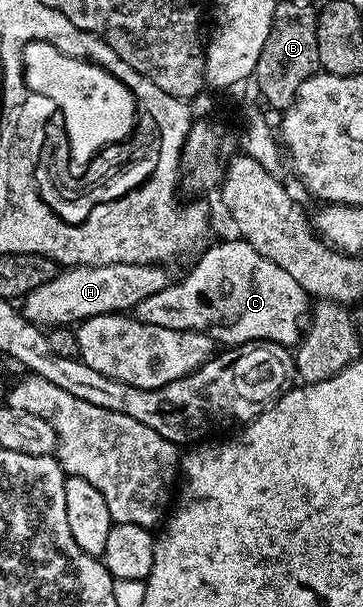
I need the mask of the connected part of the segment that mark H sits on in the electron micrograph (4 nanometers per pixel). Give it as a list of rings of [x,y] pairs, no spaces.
[[[104,263],[76,265],[63,268],[48,283],[40,283],[36,291],[21,298],[20,312],[39,327],[74,327],[96,315],[126,313],[144,303],[148,295],[164,291],[172,283],[172,276],[161,264]]]

